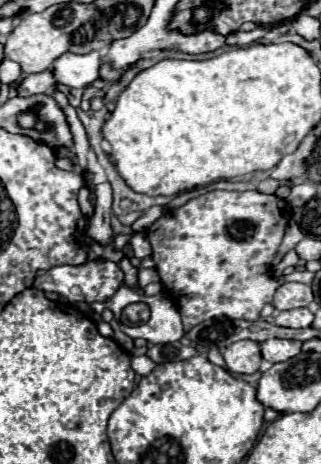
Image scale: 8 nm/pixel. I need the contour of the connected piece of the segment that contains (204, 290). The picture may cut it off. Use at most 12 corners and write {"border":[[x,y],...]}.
{"border":[[212,190],[146,236],[184,330],[260,318],[286,202]]}

